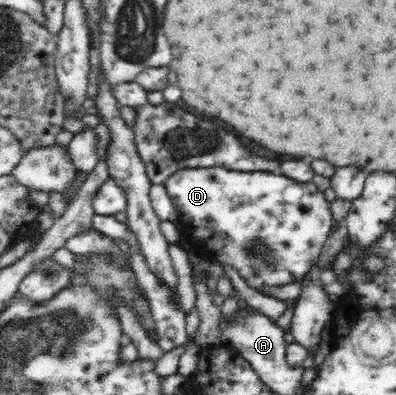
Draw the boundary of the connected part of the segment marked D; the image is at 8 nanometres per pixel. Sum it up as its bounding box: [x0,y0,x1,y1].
[163,167,334,293]

